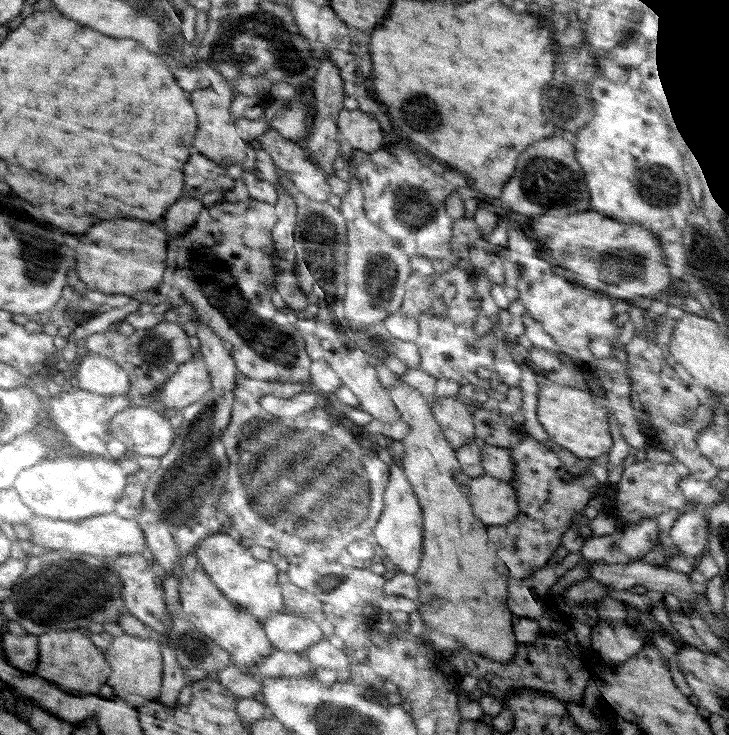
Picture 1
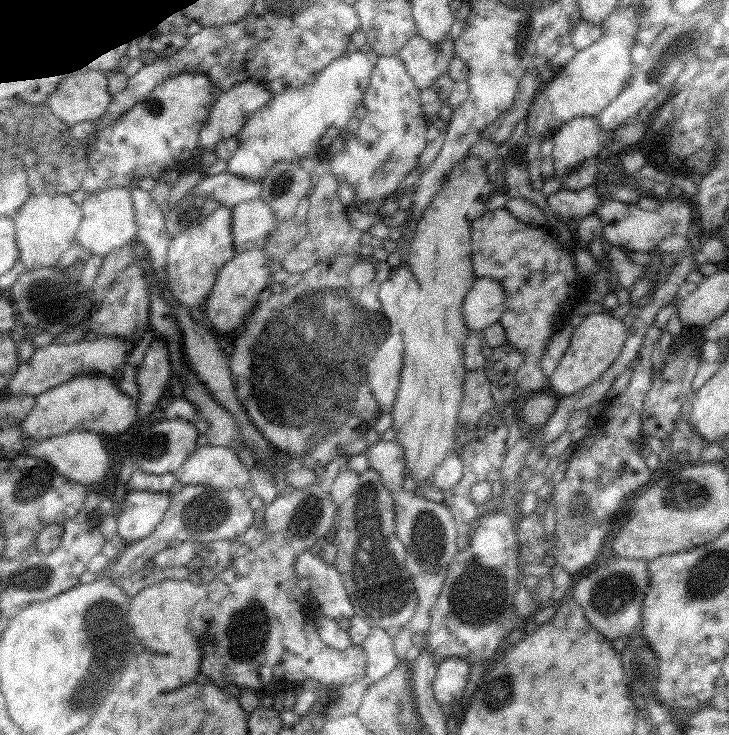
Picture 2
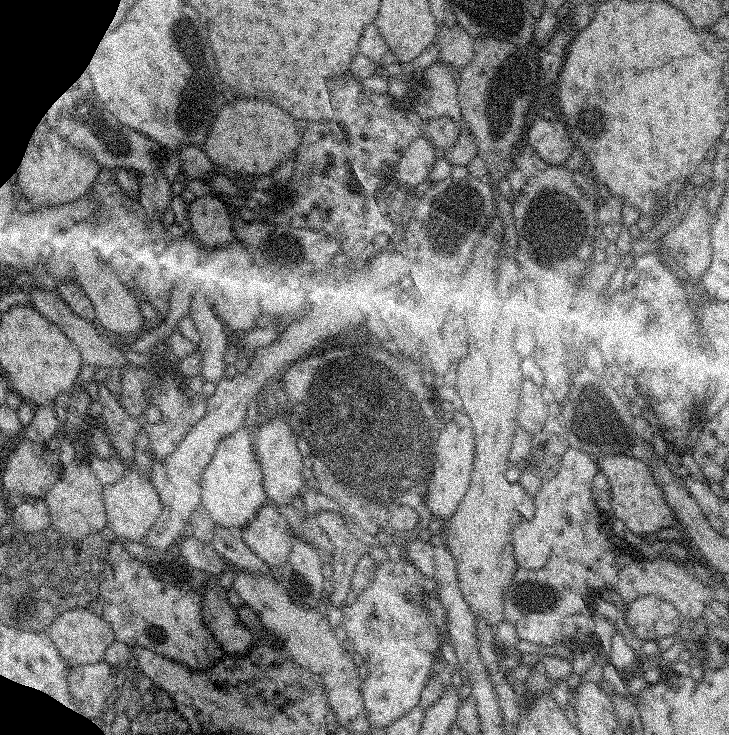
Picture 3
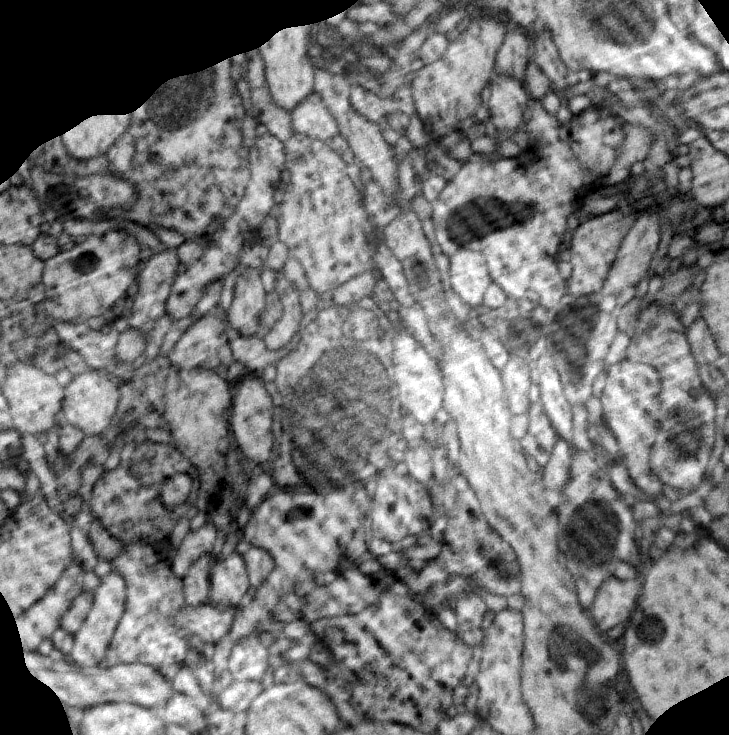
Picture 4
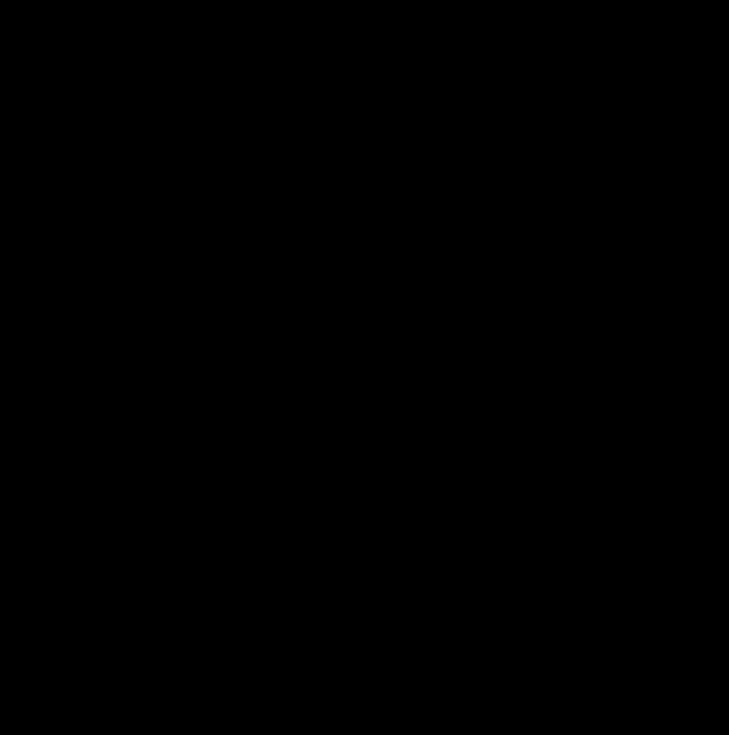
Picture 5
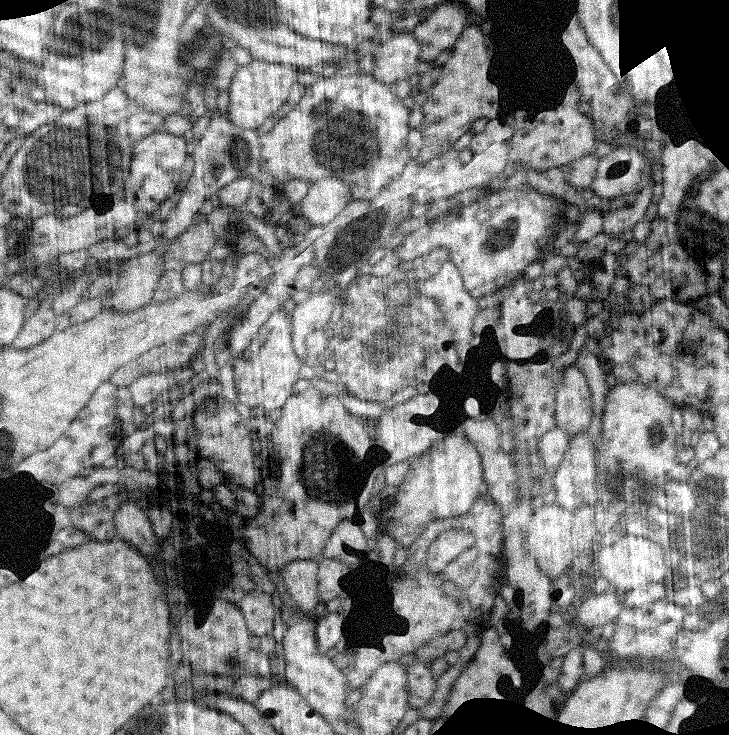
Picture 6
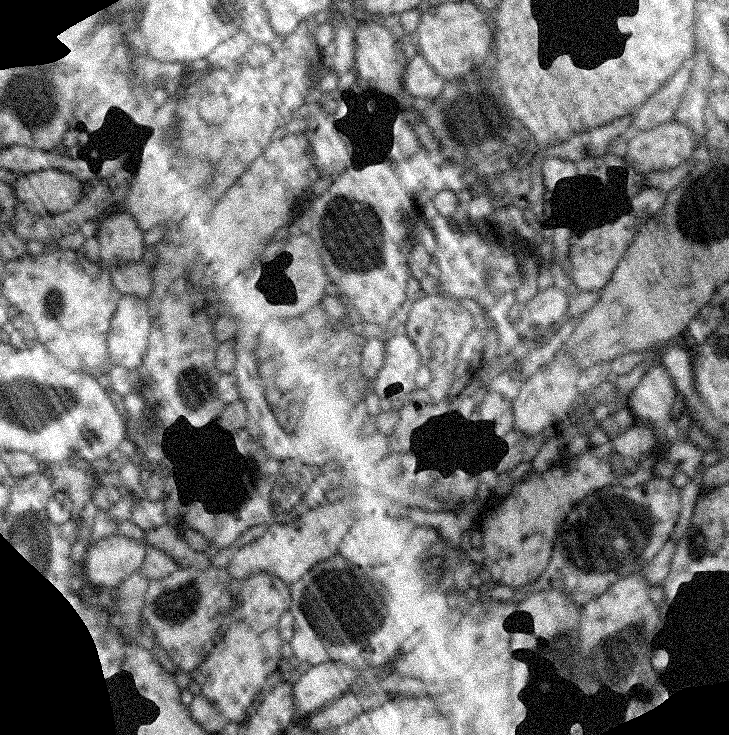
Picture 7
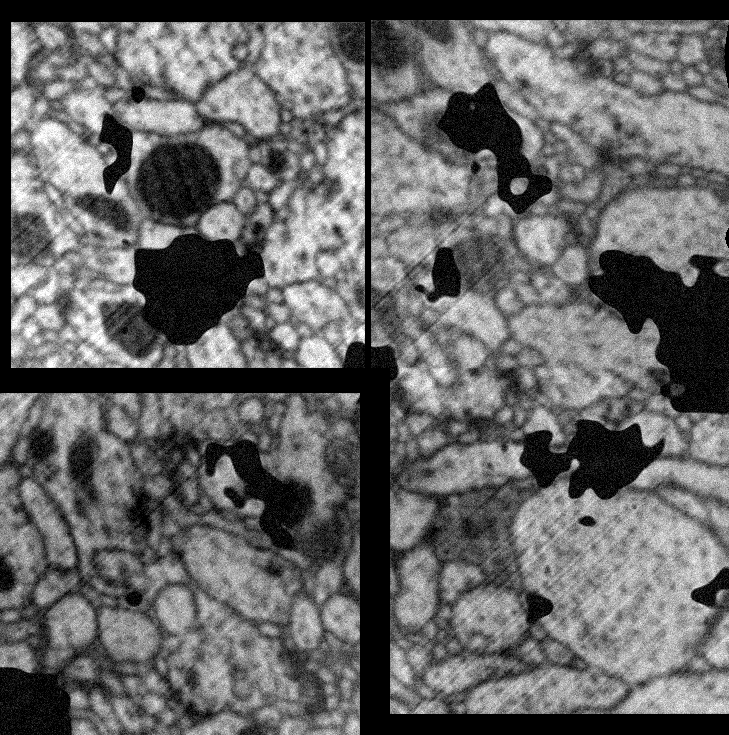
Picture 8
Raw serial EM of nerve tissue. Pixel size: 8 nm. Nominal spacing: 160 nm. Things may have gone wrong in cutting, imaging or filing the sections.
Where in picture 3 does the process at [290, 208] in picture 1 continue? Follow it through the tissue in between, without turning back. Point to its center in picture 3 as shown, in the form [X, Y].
[177, 479]

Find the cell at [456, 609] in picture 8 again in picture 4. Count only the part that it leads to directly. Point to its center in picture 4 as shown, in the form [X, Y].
[288, 719]

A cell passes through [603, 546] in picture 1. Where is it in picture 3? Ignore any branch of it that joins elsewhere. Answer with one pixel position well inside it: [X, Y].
[651, 618]

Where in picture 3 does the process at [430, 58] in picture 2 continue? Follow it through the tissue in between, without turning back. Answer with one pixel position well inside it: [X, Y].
[402, 734]

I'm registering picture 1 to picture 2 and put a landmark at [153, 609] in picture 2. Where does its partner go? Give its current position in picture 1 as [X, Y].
[87, 272]

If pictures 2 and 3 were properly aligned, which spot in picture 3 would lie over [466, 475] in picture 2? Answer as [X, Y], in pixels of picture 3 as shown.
[536, 342]

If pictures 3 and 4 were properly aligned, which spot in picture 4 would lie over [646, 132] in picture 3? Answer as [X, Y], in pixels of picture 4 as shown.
[698, 602]

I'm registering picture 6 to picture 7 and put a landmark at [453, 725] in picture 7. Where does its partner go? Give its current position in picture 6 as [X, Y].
[254, 16]

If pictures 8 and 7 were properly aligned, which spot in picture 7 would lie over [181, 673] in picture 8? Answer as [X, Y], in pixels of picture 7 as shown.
[186, 111]

